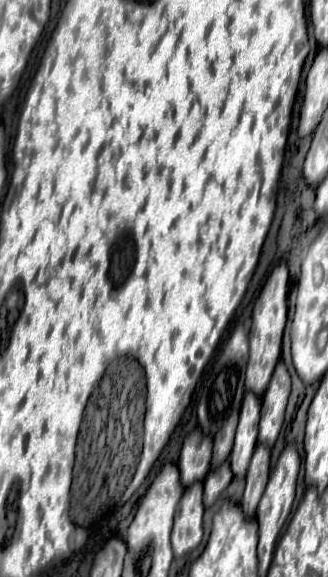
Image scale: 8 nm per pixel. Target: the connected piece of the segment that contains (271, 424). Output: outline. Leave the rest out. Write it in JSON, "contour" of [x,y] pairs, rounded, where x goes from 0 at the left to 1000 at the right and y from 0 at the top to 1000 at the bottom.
{"contour":[[[851,626],[832,657],[820,664],[820,674],[802,685],[796,698],[796,733],[790,733],[790,768],[808,768],[808,775],[832,775],[869,726],[869,705],[881,692],[881,646]]]}

